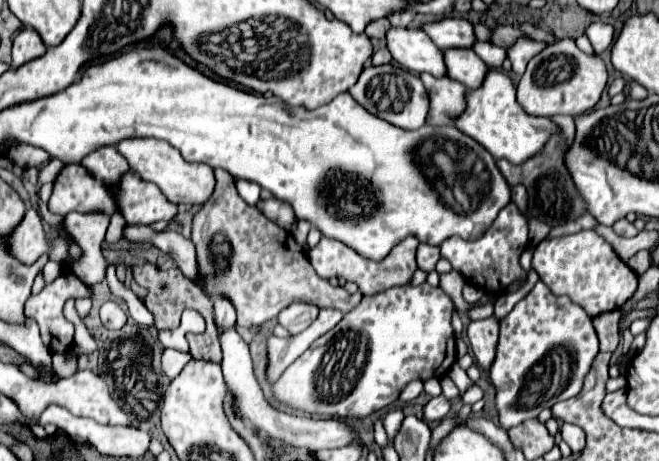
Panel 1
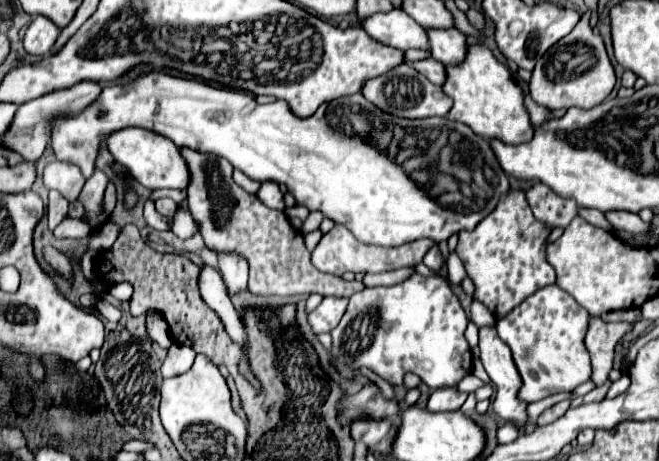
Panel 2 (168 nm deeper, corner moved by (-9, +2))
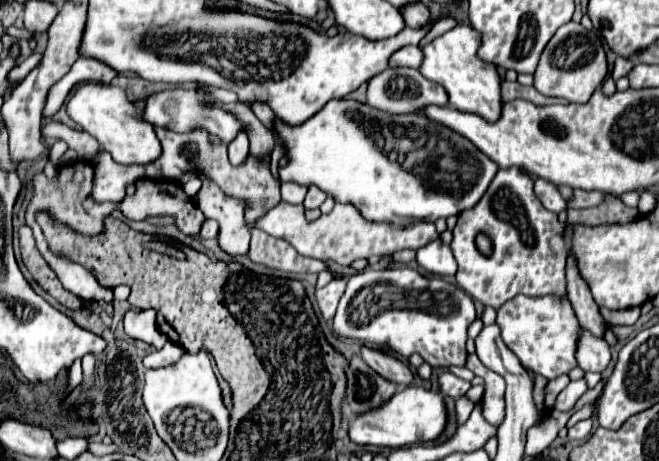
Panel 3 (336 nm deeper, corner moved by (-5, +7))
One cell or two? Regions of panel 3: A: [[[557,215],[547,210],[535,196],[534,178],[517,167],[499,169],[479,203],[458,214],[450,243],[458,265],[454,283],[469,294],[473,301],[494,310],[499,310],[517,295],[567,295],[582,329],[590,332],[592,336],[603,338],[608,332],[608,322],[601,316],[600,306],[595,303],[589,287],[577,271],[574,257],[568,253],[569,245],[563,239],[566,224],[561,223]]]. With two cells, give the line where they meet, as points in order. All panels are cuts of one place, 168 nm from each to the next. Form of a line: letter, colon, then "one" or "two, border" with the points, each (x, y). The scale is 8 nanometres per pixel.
A: two, border (569, 254), (565, 260), (566, 294)

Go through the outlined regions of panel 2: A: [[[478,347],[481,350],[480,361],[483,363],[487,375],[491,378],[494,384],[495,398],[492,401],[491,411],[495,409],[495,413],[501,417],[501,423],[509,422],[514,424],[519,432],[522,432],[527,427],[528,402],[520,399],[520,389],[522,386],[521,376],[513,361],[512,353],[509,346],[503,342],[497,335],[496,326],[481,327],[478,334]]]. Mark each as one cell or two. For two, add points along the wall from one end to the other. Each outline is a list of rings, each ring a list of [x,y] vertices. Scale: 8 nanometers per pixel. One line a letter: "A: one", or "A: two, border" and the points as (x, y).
A: one

